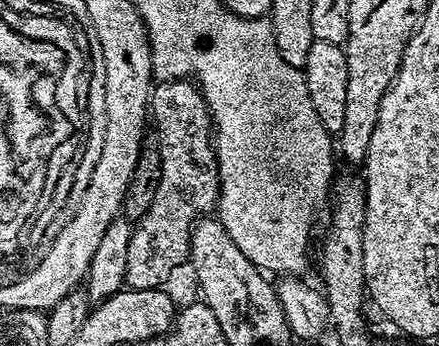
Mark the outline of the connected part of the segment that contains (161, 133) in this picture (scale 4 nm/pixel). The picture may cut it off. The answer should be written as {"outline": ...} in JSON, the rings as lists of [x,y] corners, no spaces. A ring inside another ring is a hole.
{"outline":[[[162,79],[157,82],[150,90],[150,107],[149,116],[158,120],[158,141],[156,148],[162,154],[162,178],[156,187],[156,199],[152,199],[152,205],[148,207],[148,211],[133,226],[130,242],[128,243],[128,267],[126,268],[125,284],[132,289],[156,289],[165,286],[166,280],[177,271],[181,265],[187,264],[190,256],[190,232],[194,230],[194,223],[203,215],[210,215],[215,212],[218,204],[218,156],[214,154],[214,139],[212,136],[212,122],[210,120],[210,108],[206,105],[206,100],[202,98],[202,90],[197,84],[190,79]]]}

